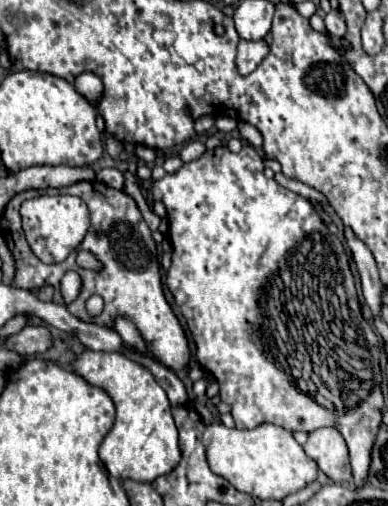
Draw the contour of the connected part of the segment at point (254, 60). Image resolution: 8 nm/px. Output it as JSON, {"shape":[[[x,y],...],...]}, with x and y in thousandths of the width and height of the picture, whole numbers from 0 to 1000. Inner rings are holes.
{"shape":[[[621,79],[611,95],[611,115],[606,115],[616,146],[626,150],[647,146],[673,126],[673,119],[688,111],[688,103],[693,103],[693,91],[683,87],[683,79],[668,79],[668,83]]]}

